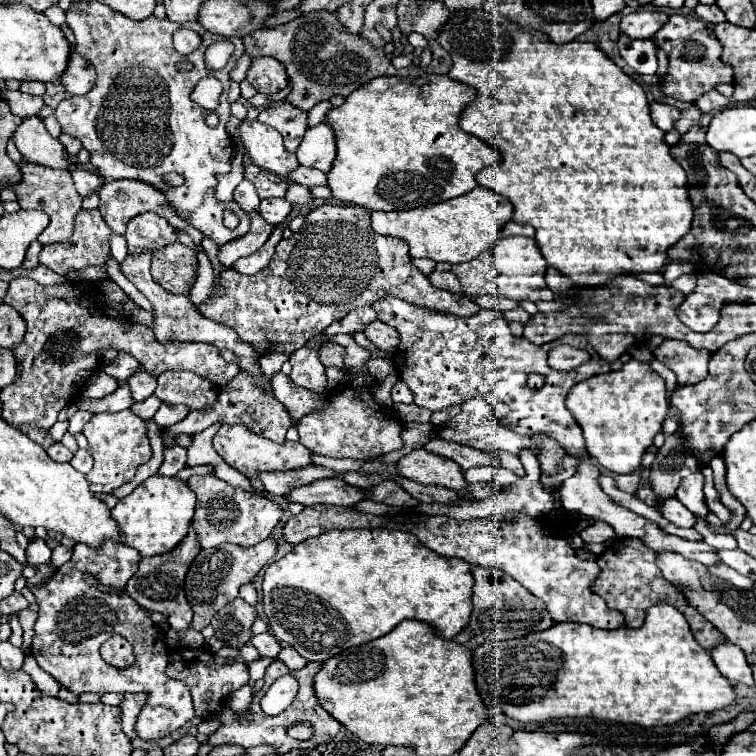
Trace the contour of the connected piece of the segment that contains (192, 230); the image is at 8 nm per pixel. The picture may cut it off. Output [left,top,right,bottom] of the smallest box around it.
[100,179,202,245]

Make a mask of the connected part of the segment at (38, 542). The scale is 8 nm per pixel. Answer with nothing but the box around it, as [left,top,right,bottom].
[26,539,52,565]

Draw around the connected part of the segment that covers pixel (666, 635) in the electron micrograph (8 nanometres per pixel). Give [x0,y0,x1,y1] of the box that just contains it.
[474,605,736,727]

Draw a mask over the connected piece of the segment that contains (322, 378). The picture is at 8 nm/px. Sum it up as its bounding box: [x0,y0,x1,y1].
[290,341,328,395]

